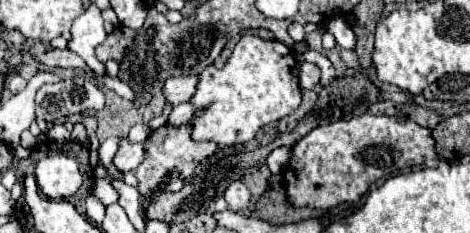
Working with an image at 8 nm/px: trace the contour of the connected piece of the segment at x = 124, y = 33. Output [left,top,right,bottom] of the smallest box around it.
[96,25,136,63]

